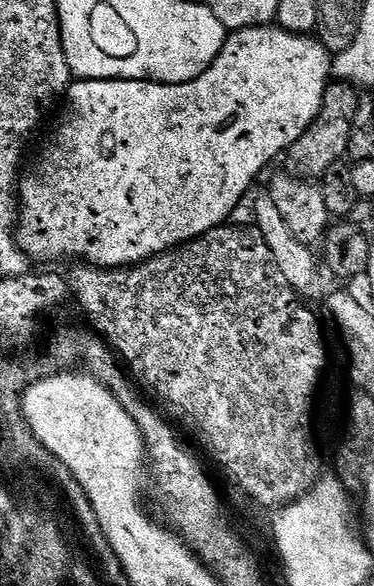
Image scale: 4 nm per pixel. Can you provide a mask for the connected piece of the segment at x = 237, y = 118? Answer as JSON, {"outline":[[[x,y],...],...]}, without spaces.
{"outline":[[[267,26],[267,27],[264,27],[264,28],[240,28],[240,29],[237,29],[237,30],[234,30],[234,31],[231,31],[231,32],[230,32],[230,33],[229,33],[229,35],[227,35],[227,37],[226,37],[226,44],[225,44],[225,45],[224,45],[224,47],[223,47],[223,48],[222,48],[222,52],[221,52],[221,54],[220,54],[220,55],[219,55],[219,56],[217,56],[217,58],[215,58],[215,59],[214,59],[214,60],[213,60],[213,62],[212,62],[212,63],[210,63],[210,65],[209,65],[209,66],[208,66],[208,70],[204,70],[204,74],[200,74],[200,75],[199,75],[199,76],[197,76],[197,77],[196,77],[196,78],[192,78],[192,79],[191,79],[191,80],[189,80],[189,81],[188,81],[188,82],[184,82],[184,83],[183,83],[183,84],[156,84],[156,83],[154,83],[154,81],[152,81],[152,80],[83,80],[83,79],[81,79],[81,78],[78,78],[78,79],[75,79],[75,80],[74,80],[74,81],[73,81],[73,83],[71,83],[71,85],[70,85],[70,87],[69,87],[69,88],[67,88],[67,89],[66,89],[66,95],[65,95],[65,97],[64,97],[64,103],[66,103],[66,105],[64,105],[64,106],[63,106],[63,108],[62,108],[62,113],[60,113],[60,114],[59,114],[59,116],[58,116],[58,121],[56,121],[56,122],[55,122],[55,124],[54,124],[54,129],[52,129],[52,130],[51,130],[51,132],[50,132],[50,133],[48,133],[48,134],[47,134],[47,136],[46,136],[46,141],[44,141],[44,142],[43,142],[43,144],[42,144],[42,149],[40,149],[40,150],[39,150],[39,152],[38,152],[38,157],[36,157],[36,158],[35,158],[35,160],[34,160],[34,165],[32,165],[32,166],[31,166],[31,168],[30,168],[30,173],[28,173],[28,174],[27,174],[27,176],[26,176],[26,173],[25,173],[25,176],[24,176],[24,179],[23,179],[23,180],[22,180],[22,181],[21,181],[21,184],[20,184],[20,207],[19,207],[19,209],[18,209],[18,219],[17,219],[17,221],[16,221],[16,239],[17,239],[17,242],[18,242],[18,246],[19,246],[19,248],[21,248],[21,249],[22,249],[22,251],[23,251],[23,252],[25,252],[25,253],[26,253],[26,255],[27,255],[27,256],[29,256],[29,257],[30,257],[30,259],[31,259],[31,261],[34,261],[34,262],[38,262],[38,260],[66,260],[66,259],[68,259],[68,258],[69,258],[69,256],[78,256],[78,257],[74,257],[74,258],[81,258],[81,259],[82,259],[82,260],[83,260],[83,261],[85,261],[85,263],[87,263],[87,264],[93,264],[93,265],[95,265],[95,266],[97,266],[97,267],[100,267],[100,268],[129,268],[129,267],[130,267],[130,265],[131,265],[131,264],[140,264],[140,263],[142,263],[142,261],[144,261],[144,260],[148,260],[148,259],[150,259],[150,257],[151,257],[151,256],[158,256],[158,255],[159,255],[159,254],[161,254],[161,253],[162,253],[162,252],[167,252],[167,251],[168,251],[168,250],[169,250],[169,249],[170,249],[170,248],[176,248],[176,247],[178,247],[178,245],[179,245],[179,244],[185,244],[185,243],[186,243],[186,241],[188,241],[188,240],[195,240],[195,238],[197,238],[197,236],[203,236],[203,235],[204,235],[204,234],[208,234],[208,230],[212,230],[212,229],[213,229],[213,228],[220,228],[220,227],[223,227],[223,225],[225,225],[225,224],[226,224],[226,223],[227,223],[227,221],[229,221],[229,220],[226,220],[226,219],[228,219],[228,218],[229,218],[229,216],[230,216],[230,215],[232,215],[232,214],[233,214],[233,212],[234,212],[234,211],[236,211],[236,210],[237,210],[237,208],[238,208],[238,203],[240,203],[240,202],[241,202],[241,200],[242,200],[242,199],[244,199],[244,198],[245,198],[245,196],[246,196],[246,191],[248,191],[248,190],[249,190],[249,188],[250,188],[250,187],[252,187],[252,186],[253,186],[253,184],[254,184],[254,179],[256,179],[256,178],[257,178],[257,176],[258,176],[258,175],[260,175],[260,174],[261,174],[261,172],[262,172],[262,171],[264,171],[264,170],[265,170],[265,168],[266,168],[266,167],[268,167],[268,166],[269,166],[269,164],[270,164],[270,160],[274,160],[274,159],[276,159],[276,158],[277,158],[277,156],[278,156],[278,155],[279,155],[279,156],[278,156],[278,159],[279,159],[279,157],[281,157],[281,156],[282,156],[282,155],[283,155],[283,154],[285,154],[285,153],[287,153],[287,152],[289,152],[289,151],[290,151],[290,148],[291,148],[291,146],[293,146],[293,145],[294,145],[294,143],[296,143],[296,142],[297,142],[297,140],[298,140],[298,139],[299,139],[299,138],[301,138],[301,137],[302,137],[302,135],[303,135],[303,134],[304,134],[304,130],[308,130],[308,126],[312,126],[312,122],[313,122],[313,121],[314,121],[314,119],[315,119],[315,118],[316,118],[316,117],[317,117],[317,116],[318,116],[318,113],[319,113],[319,112],[321,112],[321,110],[322,110],[322,99],[323,99],[323,98],[324,98],[324,90],[325,90],[325,89],[326,89],[326,86],[327,86],[327,83],[328,83],[328,81],[329,81],[329,80],[330,80],[330,79],[331,79],[331,76],[332,76],[332,56],[331,56],[331,53],[329,53],[329,52],[327,52],[327,51],[326,51],[326,47],[324,47],[324,46],[323,46],[323,44],[322,44],[322,42],[321,42],[321,40],[319,40],[319,39],[317,39],[317,38],[315,38],[315,37],[314,37],[314,36],[313,36],[313,35],[310,35],[310,34],[307,34],[307,35],[304,35],[304,36],[295,36],[295,35],[294,35],[294,33],[292,33],[292,32],[289,32],[289,31],[288,31],[288,30],[284,30],[284,29],[283,29],[283,28],[280,28],[280,27],[277,27],[277,26]]]}

